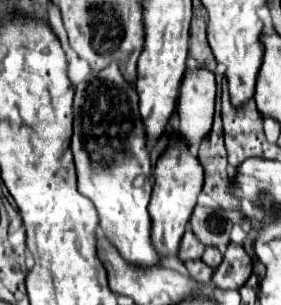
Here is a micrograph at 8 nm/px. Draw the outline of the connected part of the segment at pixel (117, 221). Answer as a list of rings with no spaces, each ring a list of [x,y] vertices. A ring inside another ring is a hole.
[[[116,63],[102,71],[92,71],[76,85],[72,153],[78,191],[94,203],[100,217],[100,229],[108,241],[134,265],[158,265],[160,259],[150,243],[152,223],[148,203],[152,195],[152,169],[138,113],[138,93],[134,85],[124,79]]]

